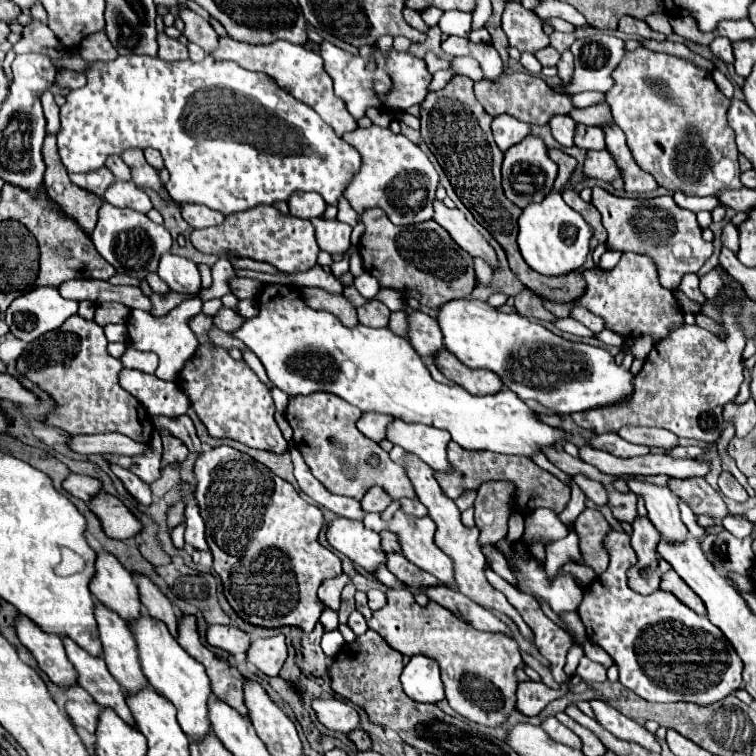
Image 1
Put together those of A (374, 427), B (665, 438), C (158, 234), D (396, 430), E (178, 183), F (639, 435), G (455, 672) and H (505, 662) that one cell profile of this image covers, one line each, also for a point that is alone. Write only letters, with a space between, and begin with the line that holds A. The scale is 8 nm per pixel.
A
B F
C
D
E
G H

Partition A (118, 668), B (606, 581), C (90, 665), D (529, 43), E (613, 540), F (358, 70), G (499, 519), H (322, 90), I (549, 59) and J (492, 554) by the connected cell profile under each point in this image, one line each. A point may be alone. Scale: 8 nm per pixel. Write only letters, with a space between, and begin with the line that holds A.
A
B E
C
D
F
G
H
I
J

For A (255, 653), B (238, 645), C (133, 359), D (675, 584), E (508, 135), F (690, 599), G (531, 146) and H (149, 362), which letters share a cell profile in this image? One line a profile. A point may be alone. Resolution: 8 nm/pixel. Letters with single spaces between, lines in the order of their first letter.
A
B
C H
D F
E
G

